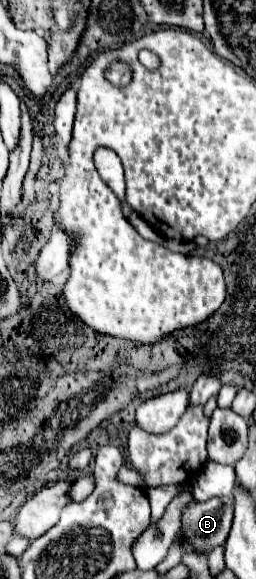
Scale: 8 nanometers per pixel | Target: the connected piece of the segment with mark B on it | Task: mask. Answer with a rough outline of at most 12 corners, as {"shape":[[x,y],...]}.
{"shape":[[232,499],[190,501],[182,533],[190,549],[224,545]]}

